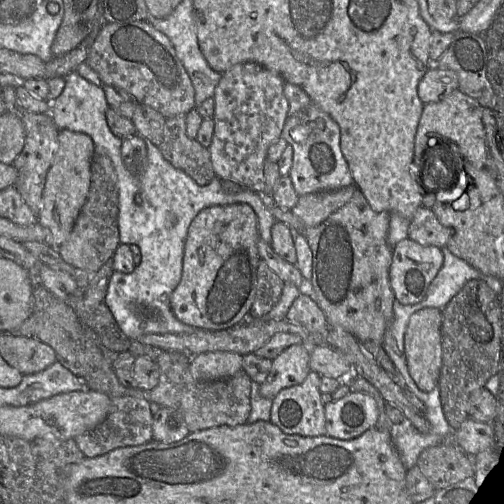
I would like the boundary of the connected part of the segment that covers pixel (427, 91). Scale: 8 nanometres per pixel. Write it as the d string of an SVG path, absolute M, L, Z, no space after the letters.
M431 65L418 84L417 92L423 104L435 103L458 89L459 80L453 70Z

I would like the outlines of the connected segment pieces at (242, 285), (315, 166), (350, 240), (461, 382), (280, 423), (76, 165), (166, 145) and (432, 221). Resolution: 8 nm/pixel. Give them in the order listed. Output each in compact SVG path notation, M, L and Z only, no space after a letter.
M231 204L201 210L189 225L181 280L170 299L176 318L210 331L230 329L247 321L257 291L259 240L257 216L251 206Z
M311 104L287 118L282 137L293 148L289 176L299 196L339 190L354 185L353 176L340 147L340 127L329 114Z
M359 189L344 206L332 213L325 221L314 227L305 227L300 218L291 210L285 210L272 202L271 196L264 196L276 219L305 237L313 256L312 275L309 283L310 296L324 312L329 326L352 334L360 342L382 344L383 337L394 317L396 297L390 282L392 248L388 243L390 213L374 211Z
M472 279L442 309L442 366L438 387L443 413L452 431L469 416L469 397L473 391L486 385L489 378L497 375L501 357L501 311L499 295L486 282Z
M311 370L303 383L282 389L272 399L270 422L285 434L298 434L305 437L325 435L325 403L320 391L321 377Z
M60 130L58 142L58 149L46 175L41 208L37 214L37 222L50 231L50 243L46 244L55 248L59 248L69 239L87 200L91 181L91 163L95 154L94 142L85 133Z
M183 114L166 120L159 149L173 167L183 171L199 186L205 186L217 177L209 150L188 137Z
M418 208L409 221L408 238L419 244L444 249L450 237L451 230L438 221L430 208Z

